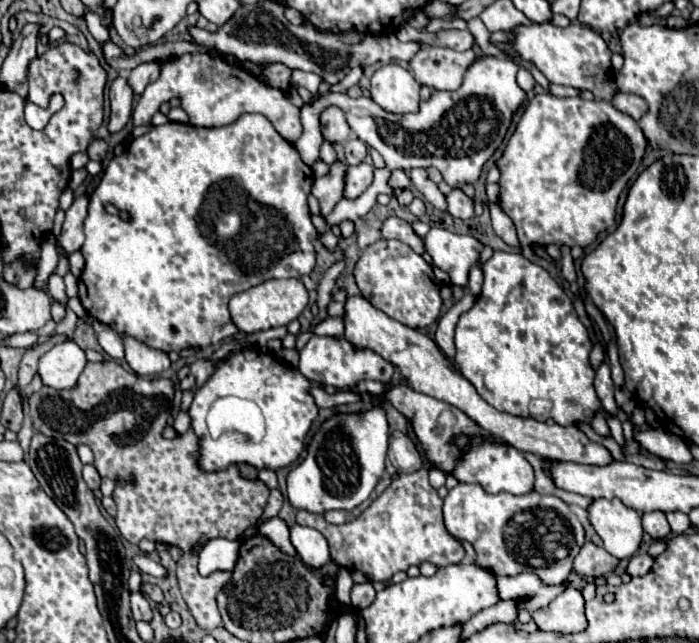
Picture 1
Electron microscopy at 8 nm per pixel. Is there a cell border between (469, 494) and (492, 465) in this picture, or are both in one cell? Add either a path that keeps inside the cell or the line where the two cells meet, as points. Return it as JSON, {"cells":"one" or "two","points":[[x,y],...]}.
{"cells":"two","points":[[459,482],[481,485],[486,493],[493,494],[506,492],[512,495],[526,495],[526,493],[531,493],[535,490]]}

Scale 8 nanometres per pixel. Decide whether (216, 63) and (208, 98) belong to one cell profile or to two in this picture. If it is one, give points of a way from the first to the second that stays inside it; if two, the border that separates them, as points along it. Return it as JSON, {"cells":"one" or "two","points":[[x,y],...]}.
{"cells":"one","points":[[208,82]]}

